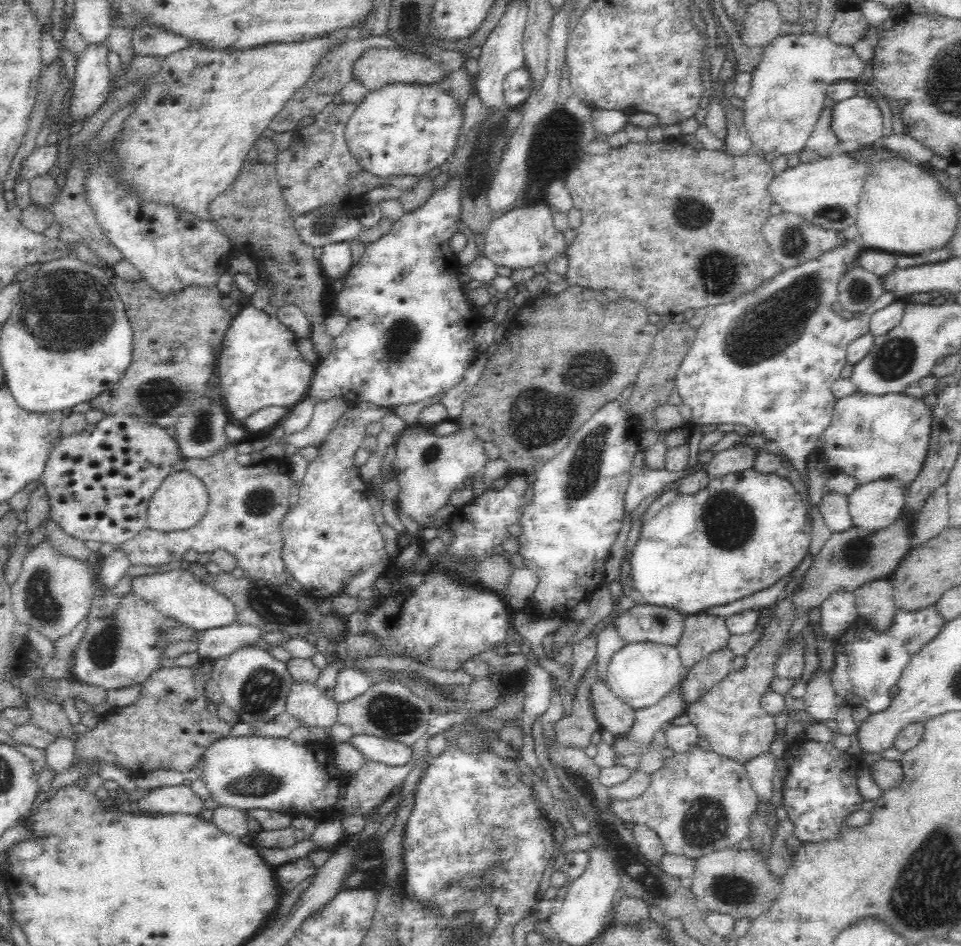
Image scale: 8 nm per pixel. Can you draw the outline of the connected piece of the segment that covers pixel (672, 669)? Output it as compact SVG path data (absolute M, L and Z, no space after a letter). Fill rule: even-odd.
M656 641L627 643L611 656L606 685L624 704L638 710L664 698L679 681L682 670L682 659L676 645Z

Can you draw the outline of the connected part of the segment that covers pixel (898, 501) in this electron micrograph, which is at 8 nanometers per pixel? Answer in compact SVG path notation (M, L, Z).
M894 479L858 485L848 496L852 527L864 532L879 532L901 519L906 488Z

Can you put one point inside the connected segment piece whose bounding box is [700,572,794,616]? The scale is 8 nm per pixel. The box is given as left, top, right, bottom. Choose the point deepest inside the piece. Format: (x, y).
(766, 597)

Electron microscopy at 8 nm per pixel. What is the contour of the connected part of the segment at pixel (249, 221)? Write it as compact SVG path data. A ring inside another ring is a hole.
M258 138L244 159L236 180L208 205L209 220L215 229L225 234L239 253L255 254L271 274L277 286L271 304L296 304L302 307L311 323L314 348L321 358L334 348L334 338L325 332L326 306L322 304L326 282L319 260L313 256L313 247L307 245L295 231L295 219L283 199L277 176L276 157L279 153L272 138Z

